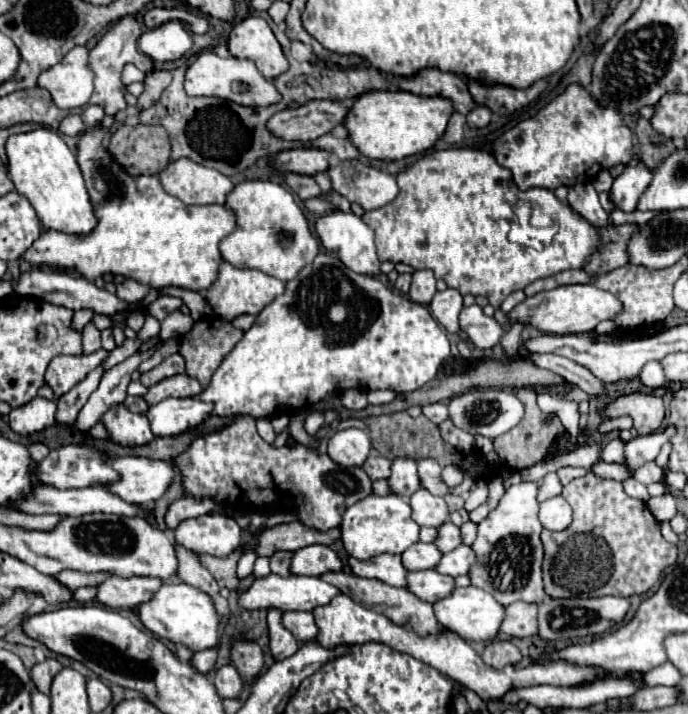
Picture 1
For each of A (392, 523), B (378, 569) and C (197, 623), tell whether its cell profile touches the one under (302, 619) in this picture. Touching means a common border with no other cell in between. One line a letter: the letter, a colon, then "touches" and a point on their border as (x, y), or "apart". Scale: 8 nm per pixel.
A: apart
B: apart
C: apart

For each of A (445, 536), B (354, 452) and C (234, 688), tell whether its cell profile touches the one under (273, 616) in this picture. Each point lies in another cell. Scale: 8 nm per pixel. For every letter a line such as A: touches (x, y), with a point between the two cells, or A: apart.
A: apart
B: apart
C: apart

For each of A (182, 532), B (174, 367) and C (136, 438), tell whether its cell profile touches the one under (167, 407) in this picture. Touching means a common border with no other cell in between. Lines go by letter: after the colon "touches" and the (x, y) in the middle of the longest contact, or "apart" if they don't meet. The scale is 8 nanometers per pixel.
A: apart
B: apart
C: touches (150, 425)

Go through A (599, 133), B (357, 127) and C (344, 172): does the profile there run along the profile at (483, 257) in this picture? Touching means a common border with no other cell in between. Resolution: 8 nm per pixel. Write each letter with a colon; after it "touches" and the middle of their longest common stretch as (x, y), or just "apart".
A: touches (512, 175)
B: touches (426, 152)
C: touches (393, 200)

